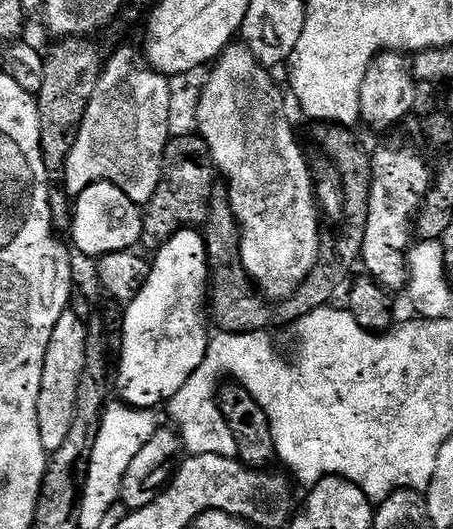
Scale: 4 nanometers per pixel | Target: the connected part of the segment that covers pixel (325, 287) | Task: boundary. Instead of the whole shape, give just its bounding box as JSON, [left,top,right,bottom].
[202,123,371,335]

